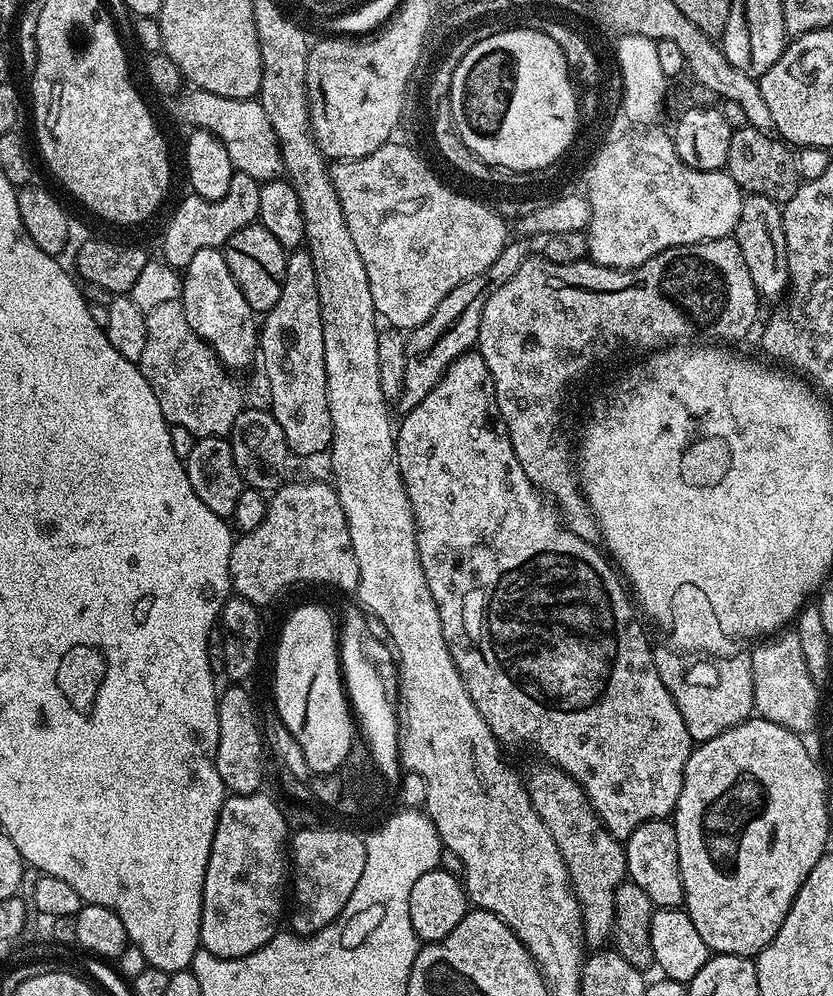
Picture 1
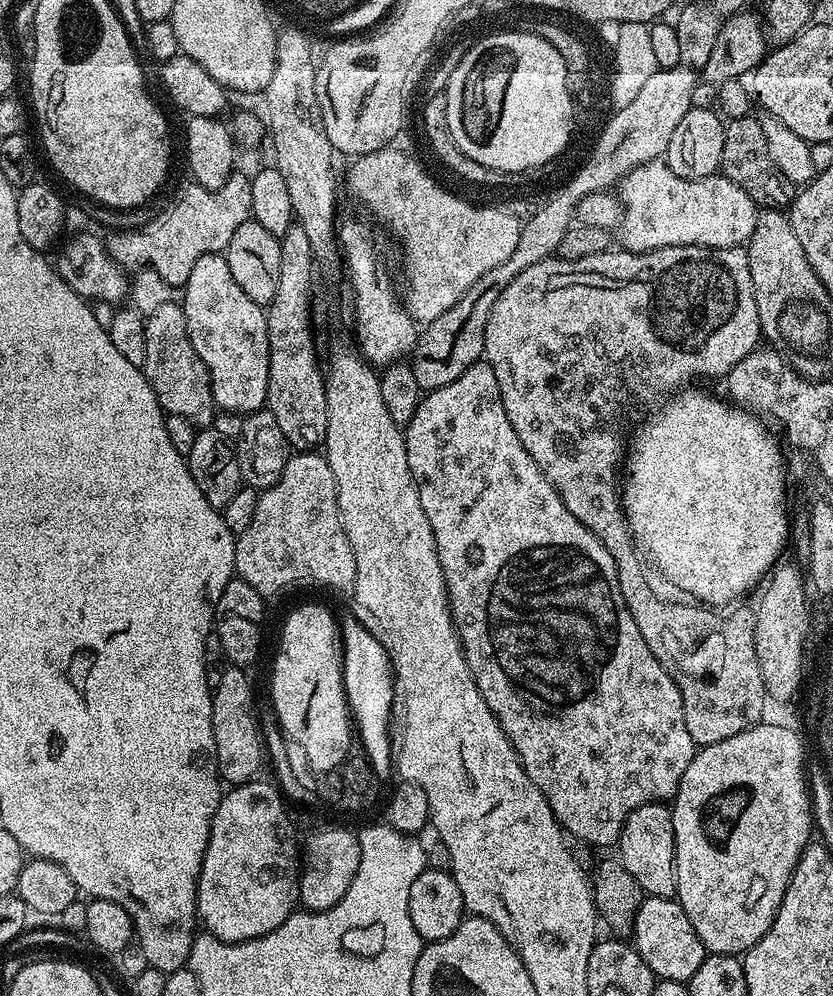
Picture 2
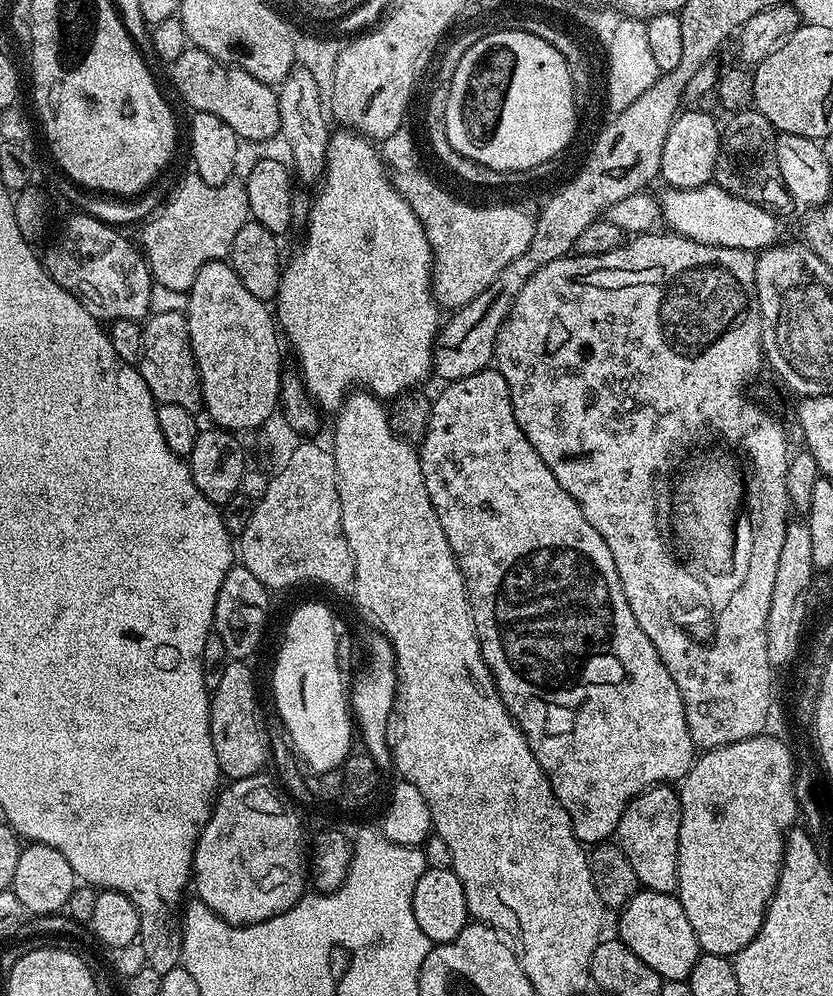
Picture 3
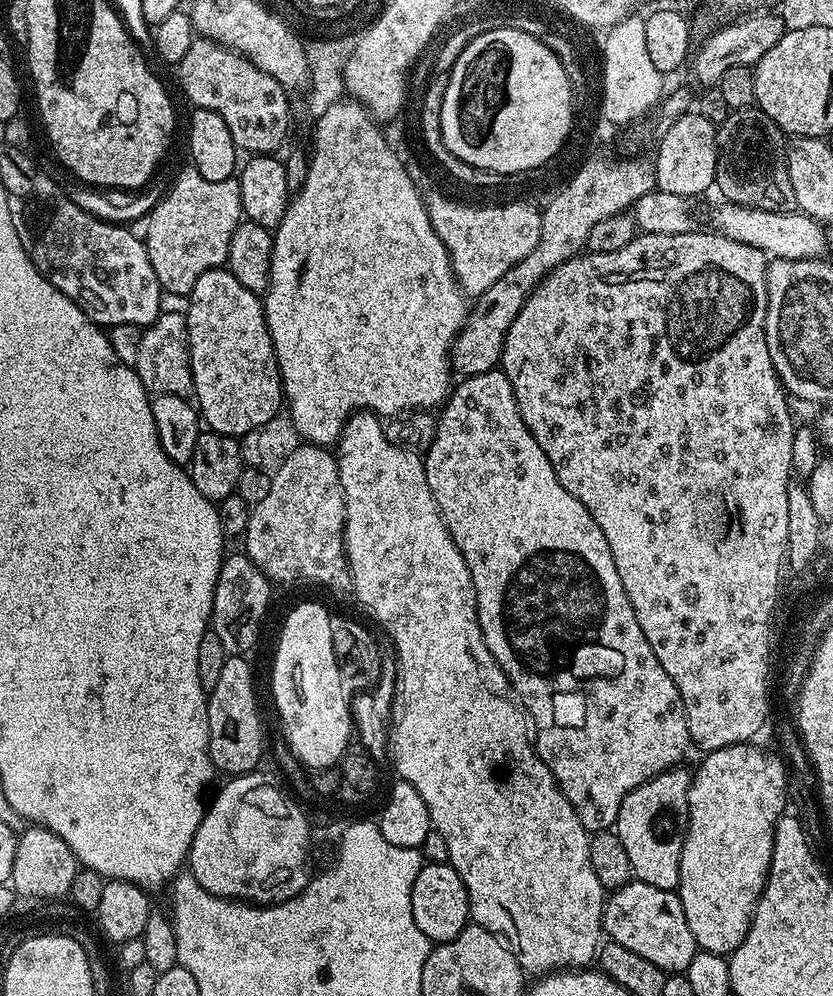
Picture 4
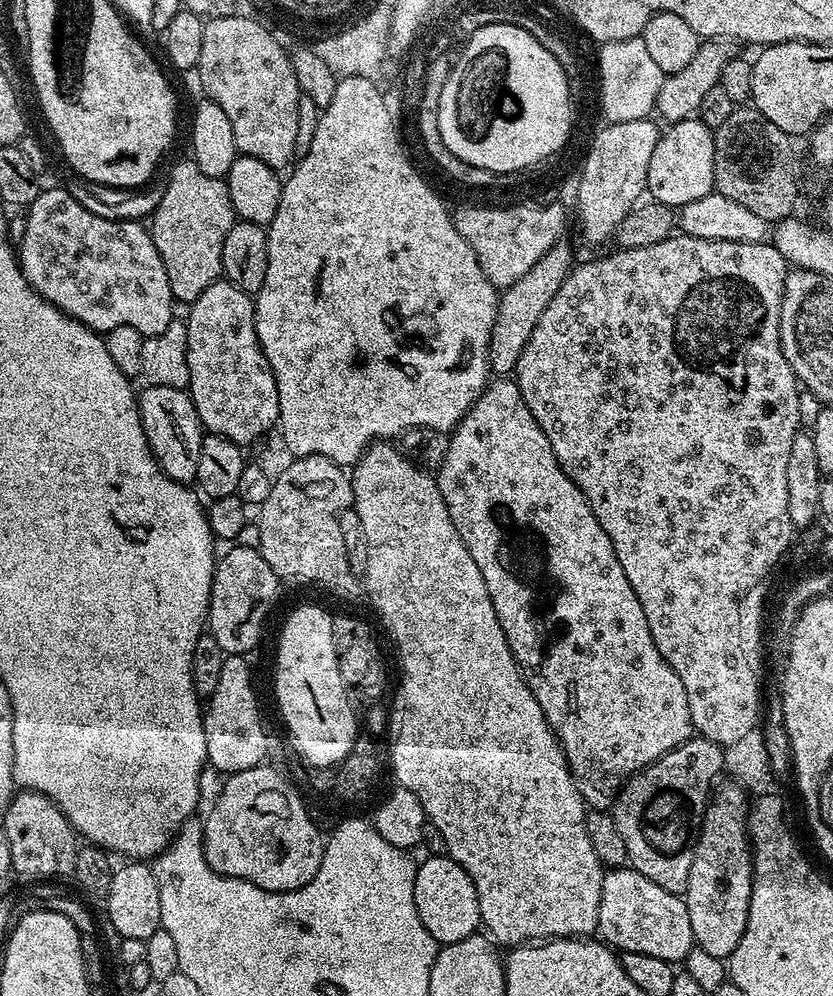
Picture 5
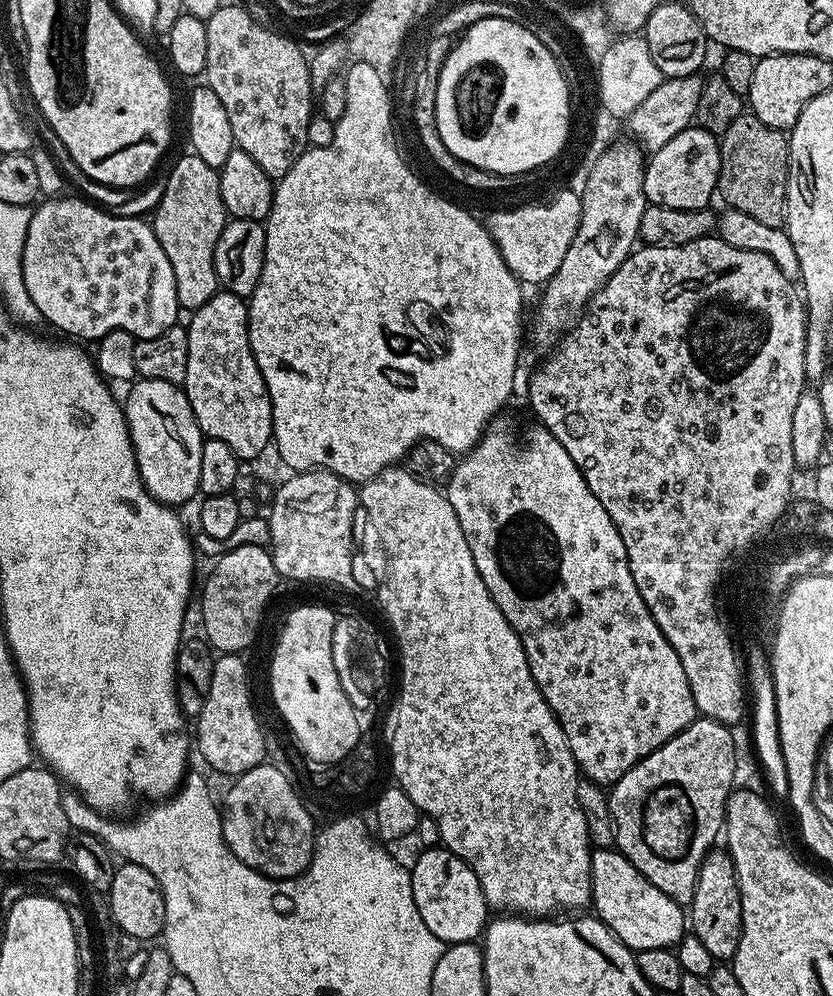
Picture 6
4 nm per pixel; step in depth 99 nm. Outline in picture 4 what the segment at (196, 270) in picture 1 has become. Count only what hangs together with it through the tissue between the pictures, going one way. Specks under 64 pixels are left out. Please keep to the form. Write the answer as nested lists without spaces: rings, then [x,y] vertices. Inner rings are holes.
[[[227,267],[206,270],[189,296],[188,353],[194,378],[195,403],[203,423],[223,436],[243,438],[263,423],[270,422],[282,408],[280,367],[276,361],[274,342],[266,326],[264,305],[255,292],[246,290]]]

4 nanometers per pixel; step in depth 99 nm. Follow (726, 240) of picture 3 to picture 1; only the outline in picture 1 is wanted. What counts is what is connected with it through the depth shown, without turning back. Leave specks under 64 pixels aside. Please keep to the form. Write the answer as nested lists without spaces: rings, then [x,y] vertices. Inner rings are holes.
[[[644,130],[641,136],[620,136],[612,140],[596,156],[588,176],[586,195],[590,202],[590,222],[587,259],[607,268],[637,268],[662,250],[703,240],[722,240],[731,237],[742,214],[745,193],[730,178],[727,171],[703,172],[686,166],[678,158],[676,141],[656,130]]]

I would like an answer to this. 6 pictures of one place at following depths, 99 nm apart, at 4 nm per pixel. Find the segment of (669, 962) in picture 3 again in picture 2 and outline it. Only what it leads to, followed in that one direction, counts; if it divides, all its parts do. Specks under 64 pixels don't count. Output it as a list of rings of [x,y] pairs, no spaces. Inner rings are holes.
[[[645,896],[636,911],[631,939],[642,962],[646,962],[646,966],[650,966],[660,980],[691,980],[706,955],[704,944],[698,934],[694,934],[694,926],[690,926],[690,918],[686,918],[686,910],[682,910],[680,901],[675,898],[667,900]]]

